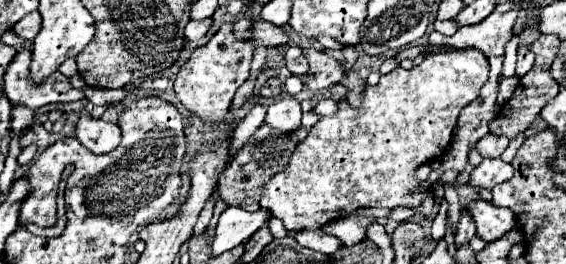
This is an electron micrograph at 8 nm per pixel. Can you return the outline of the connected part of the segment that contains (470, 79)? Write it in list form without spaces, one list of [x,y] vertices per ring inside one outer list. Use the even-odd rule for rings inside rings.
[[[472,48],[430,54],[412,70],[404,70],[400,66],[394,68],[390,74],[384,74],[376,86],[366,88],[360,110],[354,110],[346,100],[340,100],[338,114],[322,118],[310,130],[308,138],[294,150],[290,166],[264,186],[260,206],[274,218],[280,218],[288,230],[296,232],[322,228],[332,220],[356,212],[358,208],[418,208],[430,196],[430,188],[426,192],[418,190],[424,180],[416,178],[416,168],[444,154],[452,140],[460,110],[478,98],[480,86],[484,86],[486,80],[488,60],[480,50]]]

